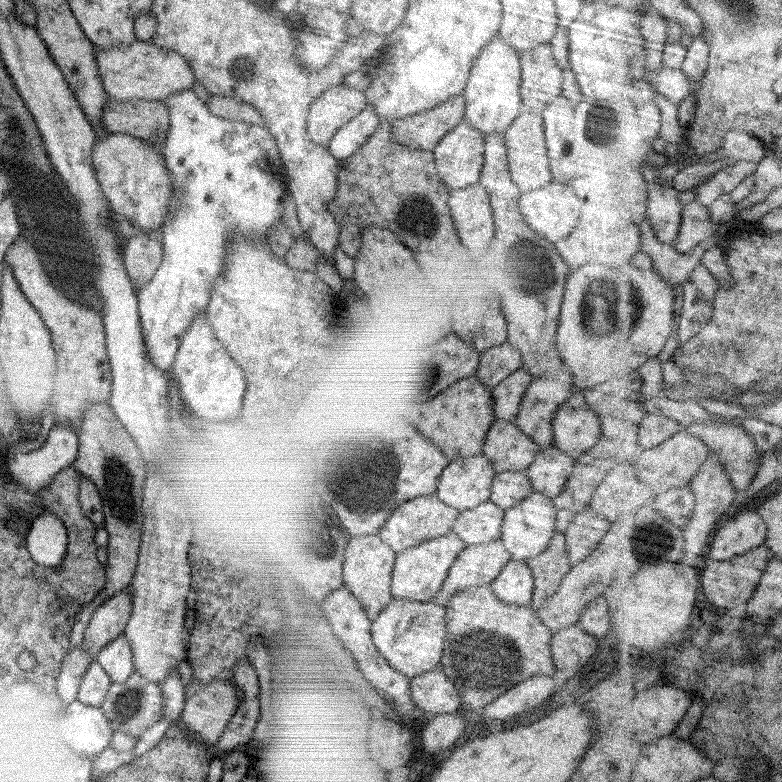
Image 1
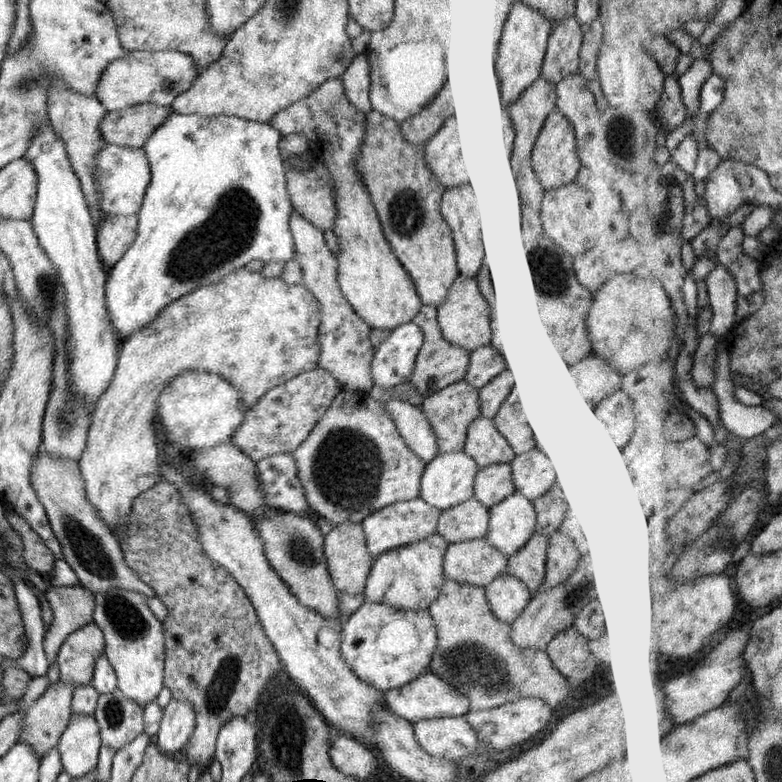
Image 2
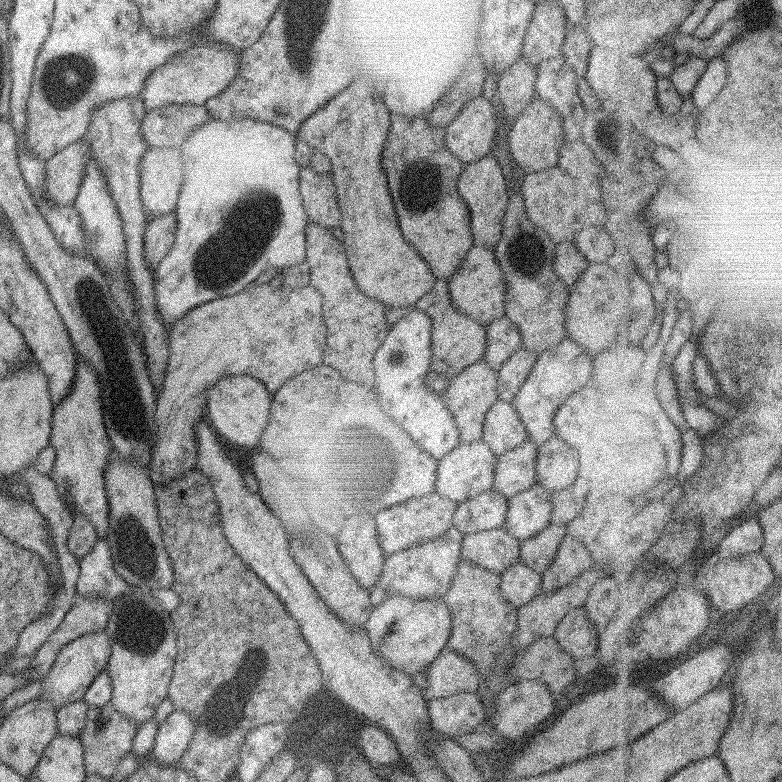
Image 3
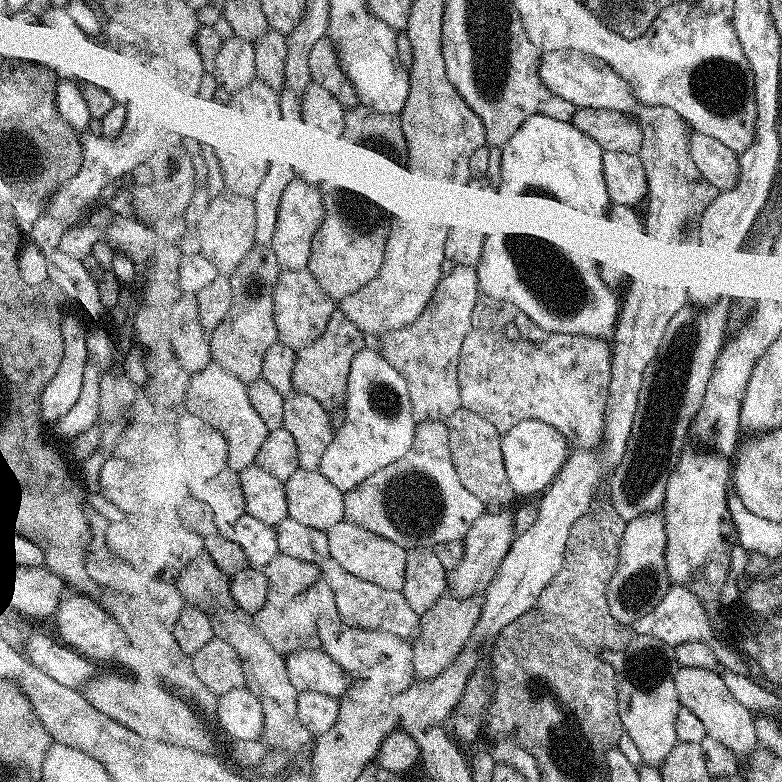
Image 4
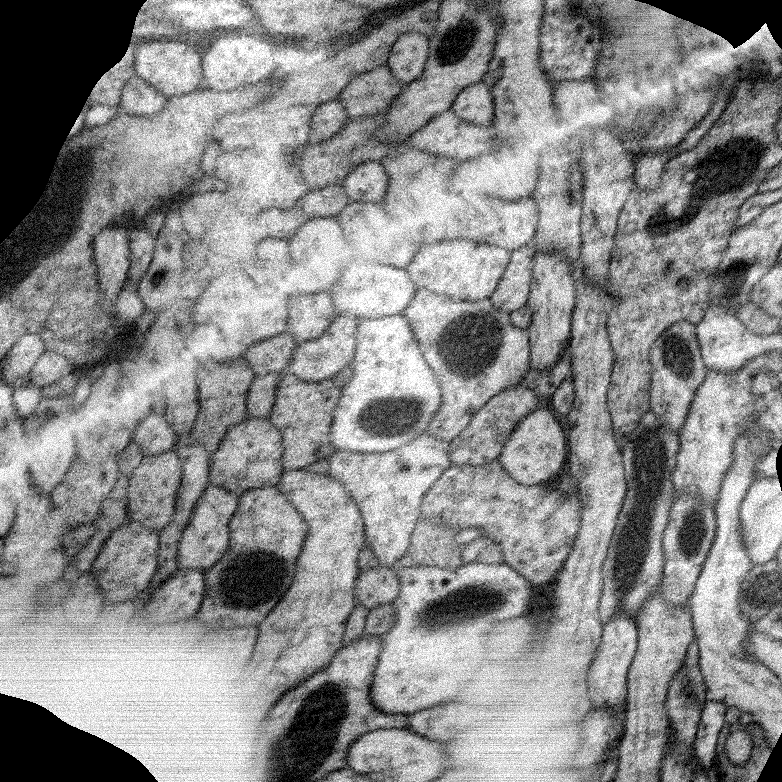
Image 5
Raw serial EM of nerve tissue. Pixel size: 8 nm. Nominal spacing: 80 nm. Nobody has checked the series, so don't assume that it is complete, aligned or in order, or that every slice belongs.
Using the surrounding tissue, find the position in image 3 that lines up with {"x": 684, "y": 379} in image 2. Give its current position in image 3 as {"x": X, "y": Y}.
{"x": 650, "y": 376}

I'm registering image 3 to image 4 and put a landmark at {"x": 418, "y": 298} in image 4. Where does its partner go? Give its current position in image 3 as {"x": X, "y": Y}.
{"x": 364, "y": 263}

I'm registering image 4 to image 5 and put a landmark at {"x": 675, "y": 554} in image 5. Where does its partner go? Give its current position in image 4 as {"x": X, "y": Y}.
{"x": 706, "y": 410}

